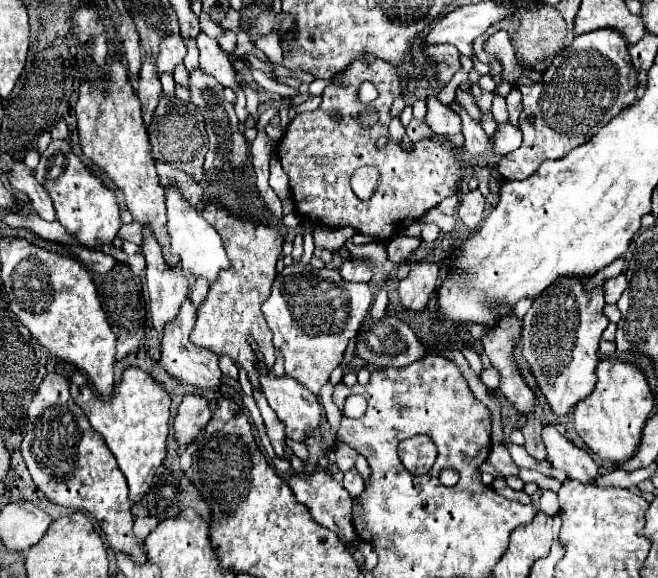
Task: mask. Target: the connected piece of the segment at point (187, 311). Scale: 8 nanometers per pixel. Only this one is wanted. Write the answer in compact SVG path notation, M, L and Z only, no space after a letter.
M186 300L186 306L182 306L182 314L178 314L178 318L174 318L174 322L166 324L166 330L162 336L160 364L172 378L176 378L182 384L196 386L198 390L214 390L220 386L220 378L222 378L222 372L218 368L218 356L210 354L210 350L202 350L200 346L194 346L188 340L194 324L196 324L196 310L190 304L190 300Z

